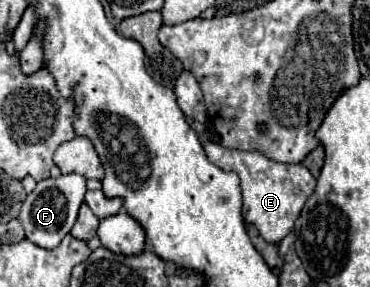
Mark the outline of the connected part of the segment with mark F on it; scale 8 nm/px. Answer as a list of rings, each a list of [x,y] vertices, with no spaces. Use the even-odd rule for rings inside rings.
[[[67,174],[67,176],[59,176],[59,178],[47,178],[37,182],[37,188],[27,196],[27,200],[23,202],[23,208],[19,212],[19,220],[25,228],[25,236],[27,240],[31,240],[33,244],[53,250],[61,244],[61,240],[71,232],[79,208],[83,204],[83,196],[85,196],[87,188],[85,188],[85,178],[79,174]]]

